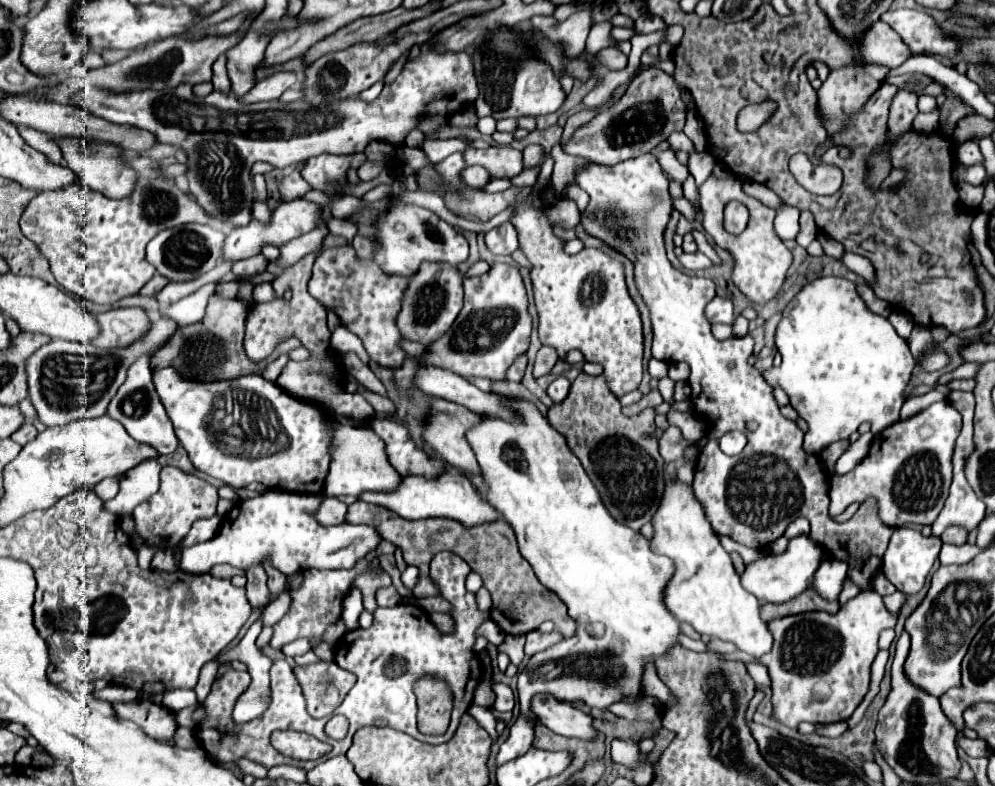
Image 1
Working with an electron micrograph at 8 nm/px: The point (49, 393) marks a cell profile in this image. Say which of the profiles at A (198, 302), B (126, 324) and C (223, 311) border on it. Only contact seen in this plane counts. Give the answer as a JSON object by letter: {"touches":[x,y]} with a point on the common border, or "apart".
{"A":{"touches":[170,319]},"B":{"touches":[129,345]},"C":{"touches":[165,341]}}

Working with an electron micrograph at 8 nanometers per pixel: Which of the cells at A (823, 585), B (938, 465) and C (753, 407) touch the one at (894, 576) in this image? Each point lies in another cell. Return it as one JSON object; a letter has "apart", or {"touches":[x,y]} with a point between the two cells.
{"A":"apart","B":{"touches":[906,525]},"C":{"touches":[886,548]}}

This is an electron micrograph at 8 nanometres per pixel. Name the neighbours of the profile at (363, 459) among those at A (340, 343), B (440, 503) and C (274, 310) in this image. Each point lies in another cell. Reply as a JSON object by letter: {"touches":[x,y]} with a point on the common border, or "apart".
{"A":"apart","B":{"touches":[381,491]},"C":{"touches":[358,420]}}

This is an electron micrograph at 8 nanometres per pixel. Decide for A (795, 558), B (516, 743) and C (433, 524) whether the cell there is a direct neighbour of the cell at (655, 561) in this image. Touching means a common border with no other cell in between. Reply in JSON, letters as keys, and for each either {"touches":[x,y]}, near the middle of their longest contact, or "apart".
{"A":"apart","B":{"touches":[527,716]},"C":{"touches":[539,579]}}

